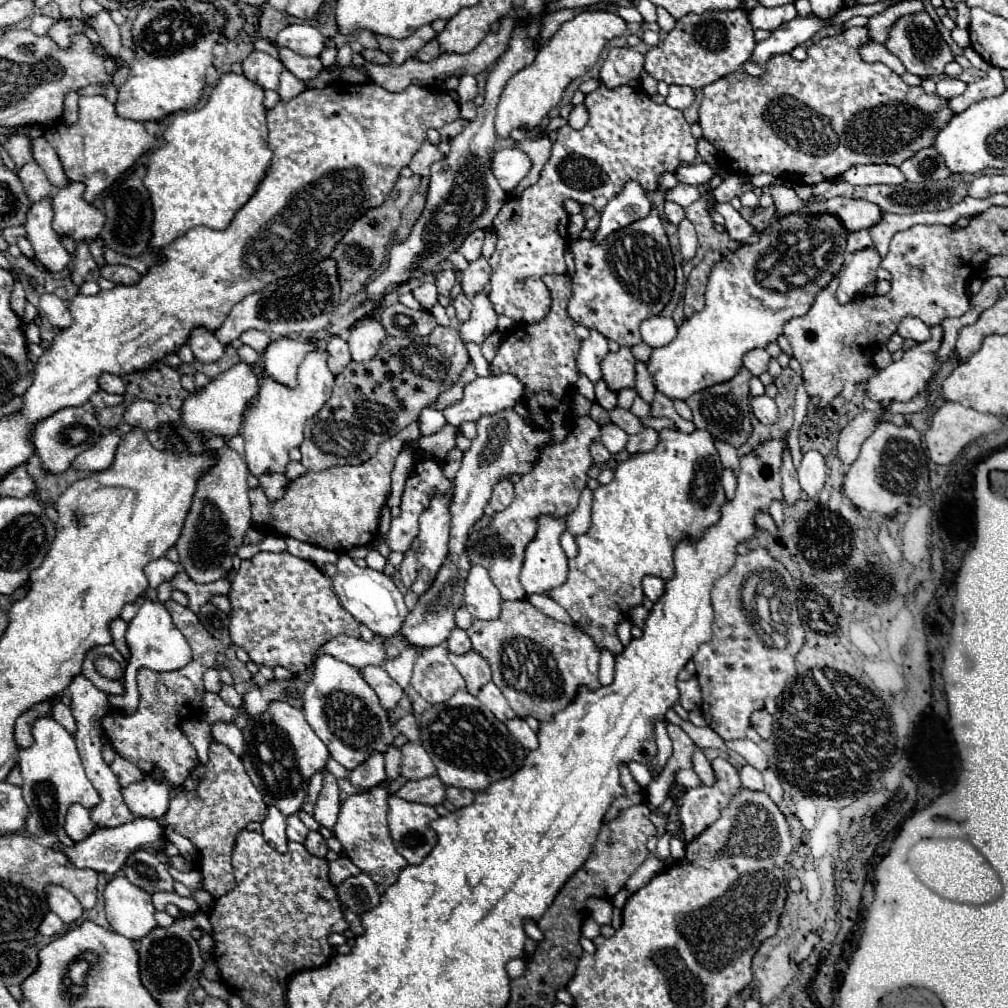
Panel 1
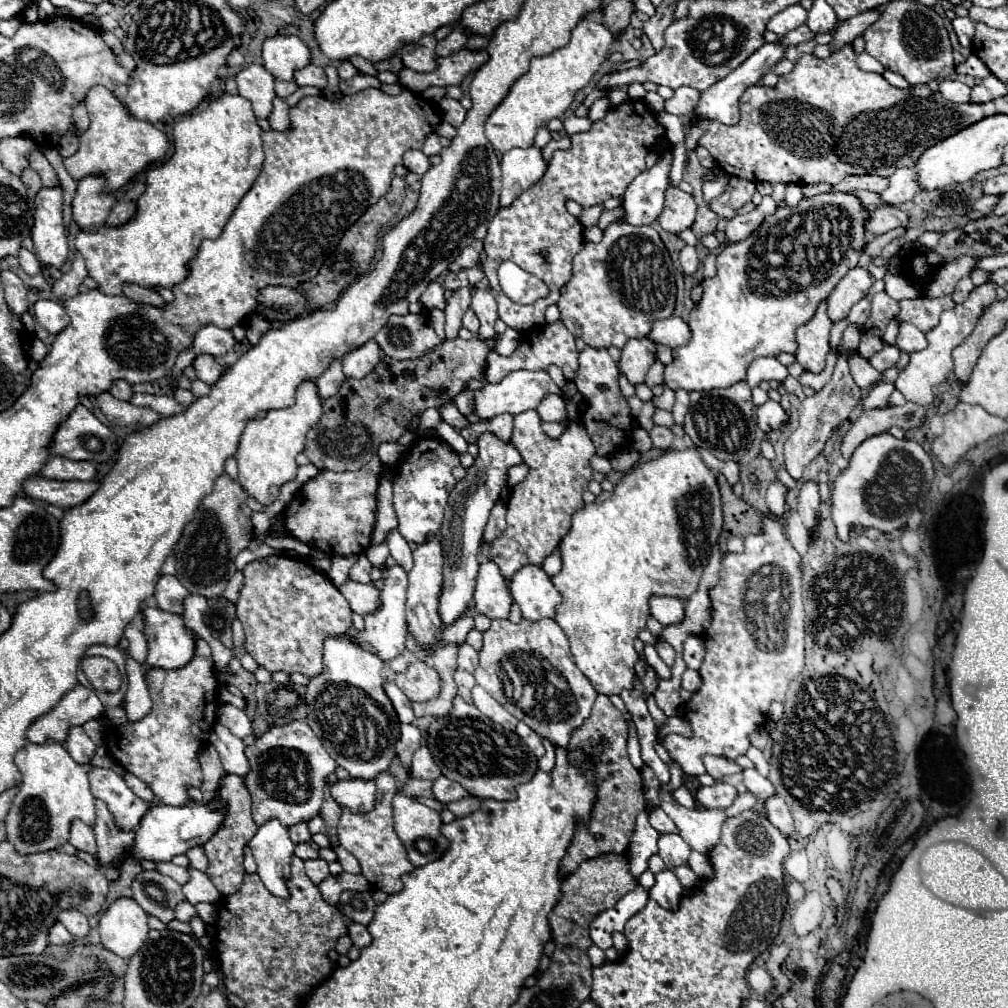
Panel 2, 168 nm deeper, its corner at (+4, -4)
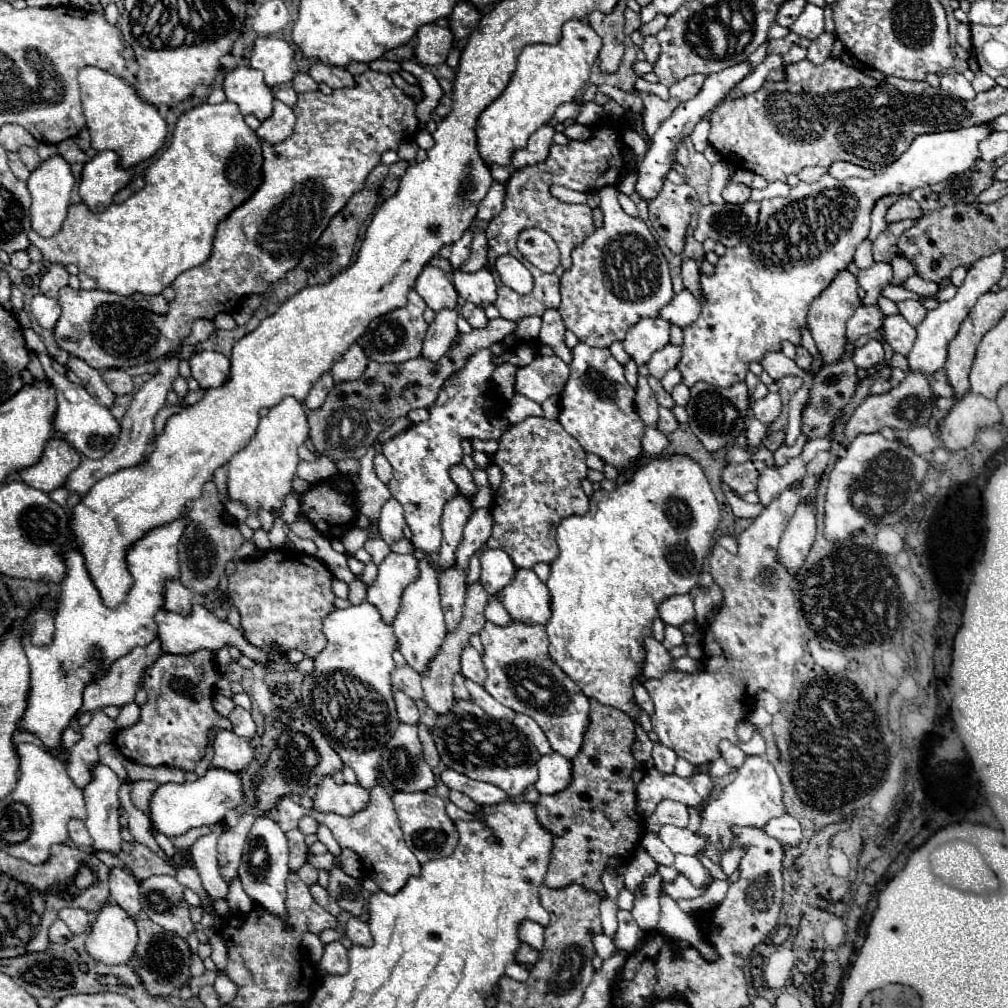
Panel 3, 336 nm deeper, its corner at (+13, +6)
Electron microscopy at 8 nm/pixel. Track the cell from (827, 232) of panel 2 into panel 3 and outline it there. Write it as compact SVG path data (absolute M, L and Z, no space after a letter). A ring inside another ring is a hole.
M981 123L973 127L963 127L955 131L917 135L909 149L889 167L875 173L871 179L833 179L825 173L815 183L799 183L791 189L787 197L763 199L759 221L755 227L755 237L739 241L739 245L725 251L715 265L713 275L701 273L701 313L697 321L683 329L683 355L677 363L681 371L683 385L693 387L697 381L707 381L717 387L731 387L737 381L745 379L747 367L753 361L759 361L765 351L779 351L783 341L799 345L799 327L807 323L807 311L811 301L831 283L837 271L847 269L853 261L855 247L869 235L869 213L873 203L885 195L907 195L909 191L933 183L945 181L949 175L967 171L979 159L979 143L993 133L993 123Z

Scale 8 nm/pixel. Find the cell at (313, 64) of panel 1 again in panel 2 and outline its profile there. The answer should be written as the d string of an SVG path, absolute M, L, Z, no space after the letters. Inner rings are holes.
M306 65L304 71L296 71L294 75L294 81L304 87L304 85L312 85L312 87L318 87L318 89L326 89L328 85L328 79L326 79L326 73L322 67L316 67L316 65Z

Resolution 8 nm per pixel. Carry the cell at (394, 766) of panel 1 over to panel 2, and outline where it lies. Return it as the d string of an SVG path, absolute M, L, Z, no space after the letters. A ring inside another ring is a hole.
M390 773L376 777L378 787L378 799L376 807L370 813L352 813L348 809L342 809L342 817L338 821L338 843L346 851L350 851L362 865L362 875L370 881L374 889L380 889L388 895L402 891L400 877L404 873L414 871L414 865L406 857L406 849L402 841L398 841L398 835L394 833L394 813L392 813L392 797L396 795L396 781Z

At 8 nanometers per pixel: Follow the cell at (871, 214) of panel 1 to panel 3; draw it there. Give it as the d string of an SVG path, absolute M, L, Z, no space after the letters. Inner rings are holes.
M907 195L899 197L885 213L885 221L887 223L893 223L893 221L901 221L901 219L919 219L923 213L921 213L921 207L917 201L909 199Z

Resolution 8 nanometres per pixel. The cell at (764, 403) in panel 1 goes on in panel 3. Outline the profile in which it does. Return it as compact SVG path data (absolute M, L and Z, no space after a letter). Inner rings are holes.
M767 393L763 399L753 401L751 409L753 409L755 419L759 419L765 425L769 425L781 413L781 397L779 397L779 393Z

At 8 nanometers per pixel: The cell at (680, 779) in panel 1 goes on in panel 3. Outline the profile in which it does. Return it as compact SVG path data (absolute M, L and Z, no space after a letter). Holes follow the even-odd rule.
M719 757L719 759L713 759L711 763L709 763L709 775L713 775L713 777L723 777L723 775L727 775L727 773L731 773L731 767Z

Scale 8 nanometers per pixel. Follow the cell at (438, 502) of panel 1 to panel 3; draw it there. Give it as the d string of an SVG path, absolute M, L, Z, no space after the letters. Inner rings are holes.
M415 549L413 557L417 559L419 577L407 585L401 597L401 609L393 621L393 633L399 643L399 653L405 657L407 665L411 665L415 671L423 671L429 659L437 653L439 645L445 639L445 621L443 621L443 609L441 609L441 593L439 593L439 571L435 565L429 563L427 551Z

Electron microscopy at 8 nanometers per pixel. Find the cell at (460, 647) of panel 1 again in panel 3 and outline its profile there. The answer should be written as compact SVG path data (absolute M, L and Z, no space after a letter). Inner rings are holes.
M463 647L461 653L461 675L475 681L475 683L483 683L485 681L485 667L481 661L481 655L471 647Z

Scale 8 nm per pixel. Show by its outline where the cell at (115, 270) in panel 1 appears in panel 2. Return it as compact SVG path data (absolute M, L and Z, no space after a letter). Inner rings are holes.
M126 285L124 295L130 297L132 301L136 301L136 303L142 303L142 305L152 305L152 307L162 307L164 305L164 299L156 291L144 289L140 285Z

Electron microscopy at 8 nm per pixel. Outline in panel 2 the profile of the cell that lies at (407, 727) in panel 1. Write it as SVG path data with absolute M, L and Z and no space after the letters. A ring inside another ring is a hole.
M400 725L400 731L402 731L402 735L400 735L400 741L396 743L396 753L402 761L402 765L406 769L410 769L412 755L422 745L422 735L416 725Z

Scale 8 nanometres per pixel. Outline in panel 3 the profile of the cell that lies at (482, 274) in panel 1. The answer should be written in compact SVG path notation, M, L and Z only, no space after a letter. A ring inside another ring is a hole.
M441 309L435 313L435 321L429 325L425 343L423 343L423 355L429 361L441 359L449 351L449 347L457 339L457 309Z

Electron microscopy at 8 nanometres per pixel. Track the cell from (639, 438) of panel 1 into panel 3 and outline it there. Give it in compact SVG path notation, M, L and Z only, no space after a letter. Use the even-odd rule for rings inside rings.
M659 407L659 421L657 421L657 429L663 433L663 435L669 435L677 429L677 421L673 417L673 413L669 409L663 409Z

